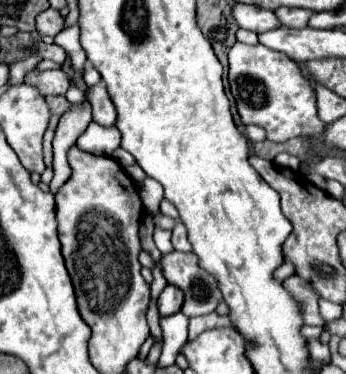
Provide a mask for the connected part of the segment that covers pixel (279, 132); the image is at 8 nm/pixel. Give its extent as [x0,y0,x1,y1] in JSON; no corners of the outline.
[228,42,324,142]

